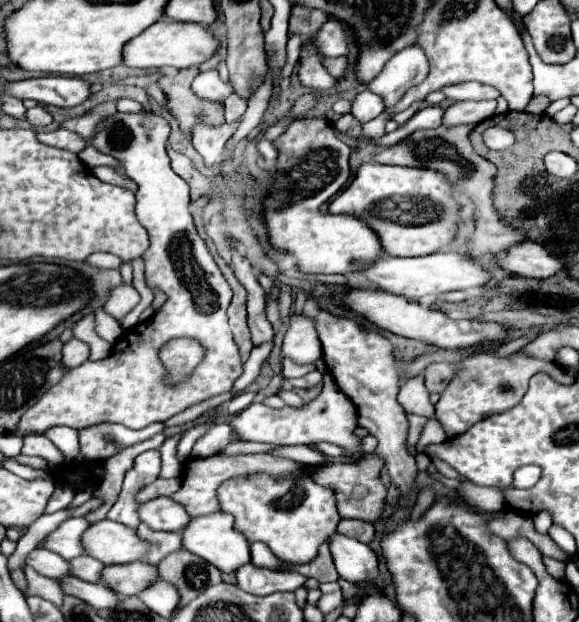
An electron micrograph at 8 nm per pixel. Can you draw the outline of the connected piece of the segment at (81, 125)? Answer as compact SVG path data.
M107 101L107 103L101 103L97 107L93 107L91 111L87 111L85 115L79 115L79 117L71 117L67 121L61 123L63 129L67 131L75 131L79 133L85 141L91 141L97 133L97 127L111 115L115 115L117 109L115 109L115 103L113 101Z

